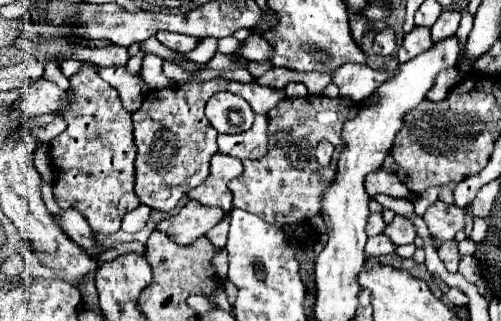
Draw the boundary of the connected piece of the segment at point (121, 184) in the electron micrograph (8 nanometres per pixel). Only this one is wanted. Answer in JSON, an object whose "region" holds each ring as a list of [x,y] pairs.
{"region":[[[83,64],[79,68],[77,74],[73,74],[69,78],[71,82],[71,92],[73,98],[67,106],[67,110],[63,112],[63,118],[67,120],[67,130],[61,132],[53,142],[51,142],[51,156],[53,162],[59,170],[59,178],[53,186],[53,194],[57,204],[67,210],[67,208],[75,208],[77,212],[81,212],[91,230],[95,230],[97,234],[113,234],[121,228],[121,220],[127,212],[135,210],[139,206],[139,198],[133,192],[133,162],[135,162],[135,142],[133,142],[133,134],[131,134],[131,114],[121,106],[121,100],[117,96],[117,90],[111,88],[101,76],[99,76],[99,66],[95,64]]]}

